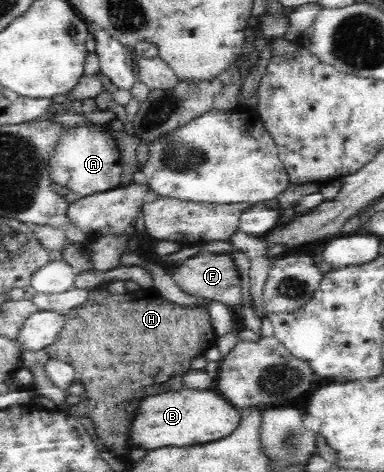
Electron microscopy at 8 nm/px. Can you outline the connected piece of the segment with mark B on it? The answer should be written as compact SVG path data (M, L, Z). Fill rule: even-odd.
M190 390L164 392L142 400L140 410L130 428L130 444L148 451L172 446L194 446L213 442L230 436L241 422L241 413L236 411L220 393L214 390Z

